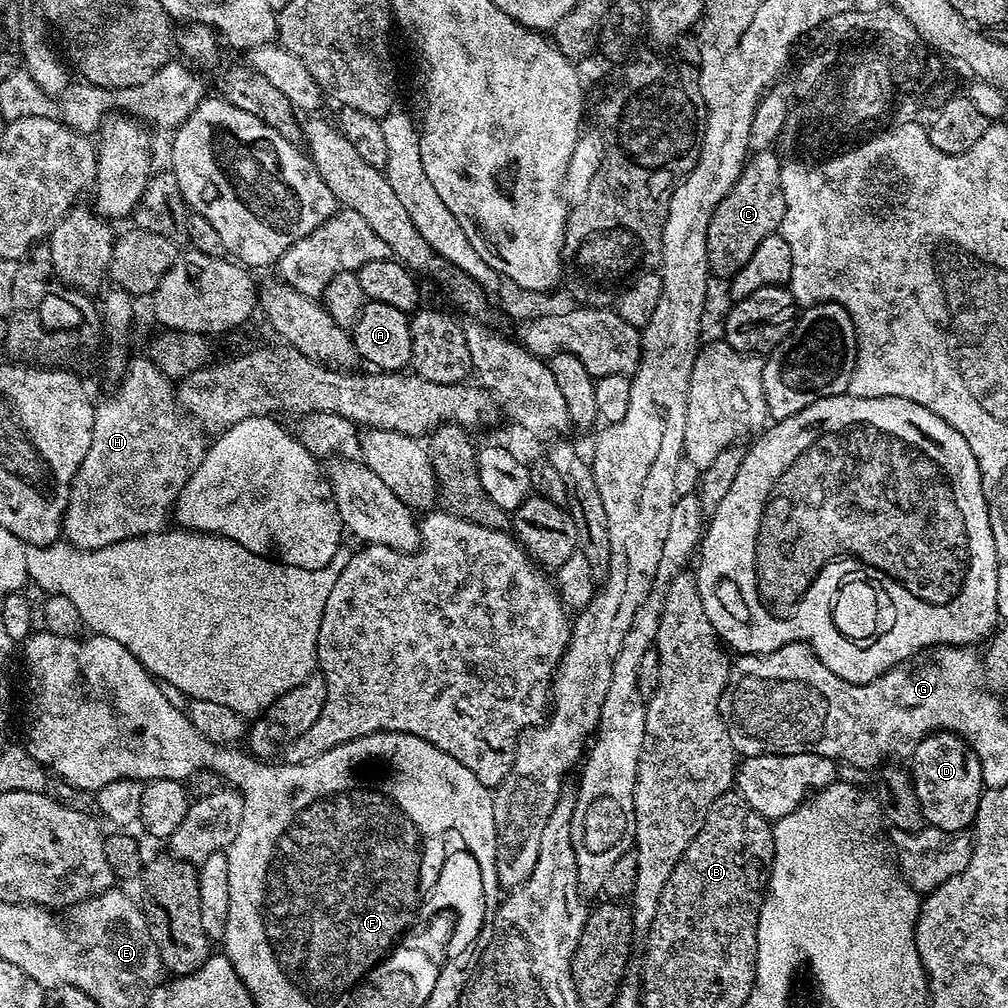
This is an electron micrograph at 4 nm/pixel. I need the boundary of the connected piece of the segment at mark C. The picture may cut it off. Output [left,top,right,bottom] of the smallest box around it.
[707,149,786,280]

